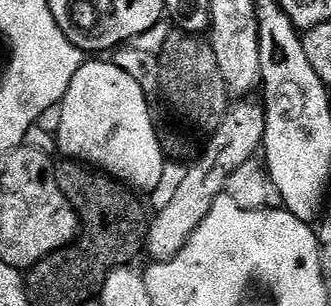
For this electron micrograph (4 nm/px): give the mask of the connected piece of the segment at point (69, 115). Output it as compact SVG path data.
M86 61L74 75L70 88L59 104L62 109L62 120L55 133L59 154L61 156L64 154L69 160L93 166L137 192L152 192L162 178L166 156L162 151L148 103L150 103L148 96L142 93L135 80L111 61Z

